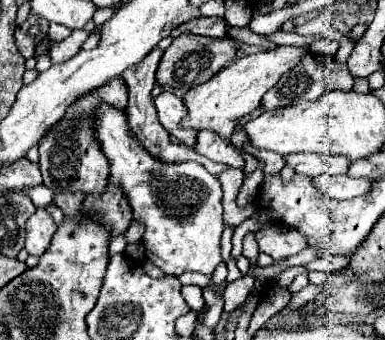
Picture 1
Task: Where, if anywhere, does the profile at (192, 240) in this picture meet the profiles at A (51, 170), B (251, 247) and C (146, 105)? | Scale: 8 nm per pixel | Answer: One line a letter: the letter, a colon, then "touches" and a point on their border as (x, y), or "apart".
A: touches (97, 139)
B: apart
C: touches (160, 158)

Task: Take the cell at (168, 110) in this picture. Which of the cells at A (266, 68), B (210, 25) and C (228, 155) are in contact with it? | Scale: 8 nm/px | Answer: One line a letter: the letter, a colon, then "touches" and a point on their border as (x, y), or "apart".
A: touches (183, 117)
B: apart
C: touches (195, 139)

